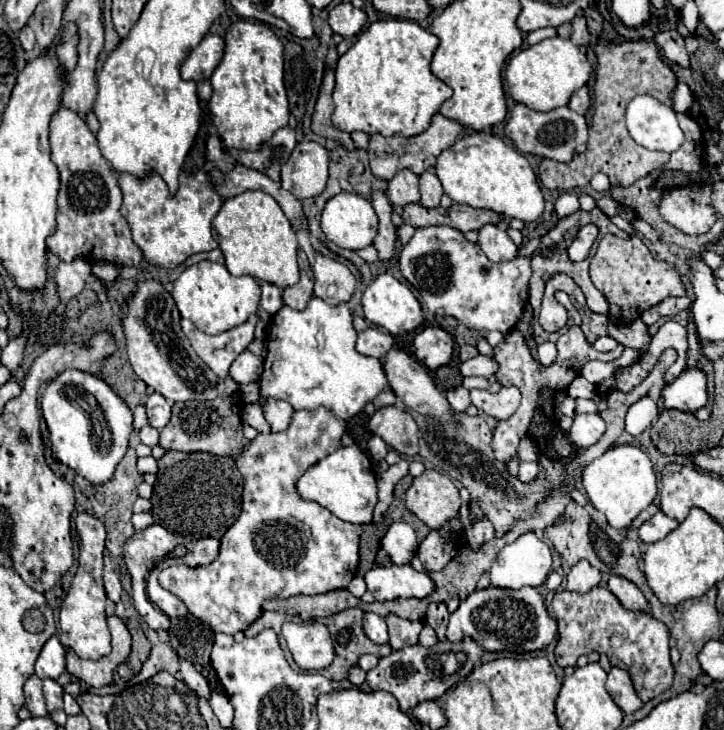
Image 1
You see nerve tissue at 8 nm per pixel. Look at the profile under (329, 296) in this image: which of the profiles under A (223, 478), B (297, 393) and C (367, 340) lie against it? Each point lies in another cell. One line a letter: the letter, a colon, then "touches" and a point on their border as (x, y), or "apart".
A: apart
B: touches (327, 302)
C: apart

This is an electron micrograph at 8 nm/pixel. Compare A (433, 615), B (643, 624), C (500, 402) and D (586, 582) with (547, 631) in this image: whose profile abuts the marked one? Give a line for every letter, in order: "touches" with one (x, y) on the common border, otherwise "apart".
A: touches (446, 627)
B: touches (555, 620)
C: apart
D: apart

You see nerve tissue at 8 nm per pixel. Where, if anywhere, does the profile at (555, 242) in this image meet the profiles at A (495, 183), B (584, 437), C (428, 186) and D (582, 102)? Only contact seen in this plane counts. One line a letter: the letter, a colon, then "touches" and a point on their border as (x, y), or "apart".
A: apart
B: apart
C: apart
D: apart

